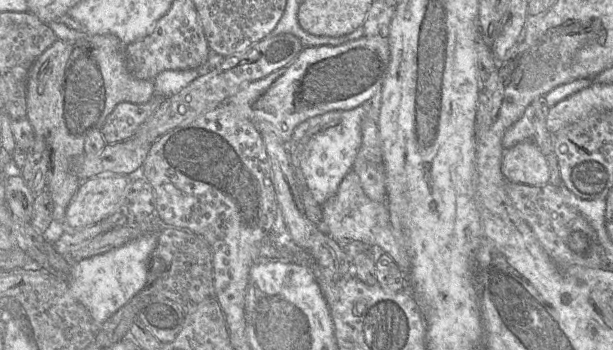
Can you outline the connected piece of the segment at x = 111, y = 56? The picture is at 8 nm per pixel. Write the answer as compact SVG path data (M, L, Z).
M85 34L78 40L57 39L31 66L26 87L26 117L35 135L42 136L50 150L46 189L53 202L53 222L64 228L66 209L81 180L73 172L73 163L84 154L88 134L101 131L117 104L142 104L154 95L152 81L133 77L126 68L124 45L112 34Z

